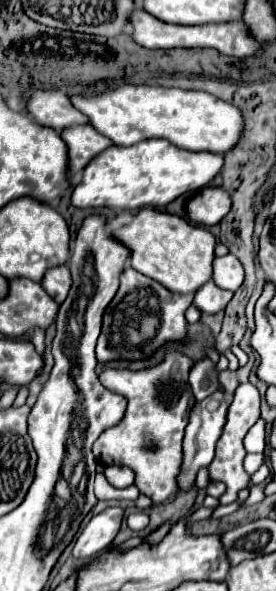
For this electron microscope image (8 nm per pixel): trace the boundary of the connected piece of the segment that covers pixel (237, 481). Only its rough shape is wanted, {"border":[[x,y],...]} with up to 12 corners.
{"border":[[239,384],[227,412],[211,480],[227,486],[220,505],[249,482],[243,438],[259,418],[259,392]]}

